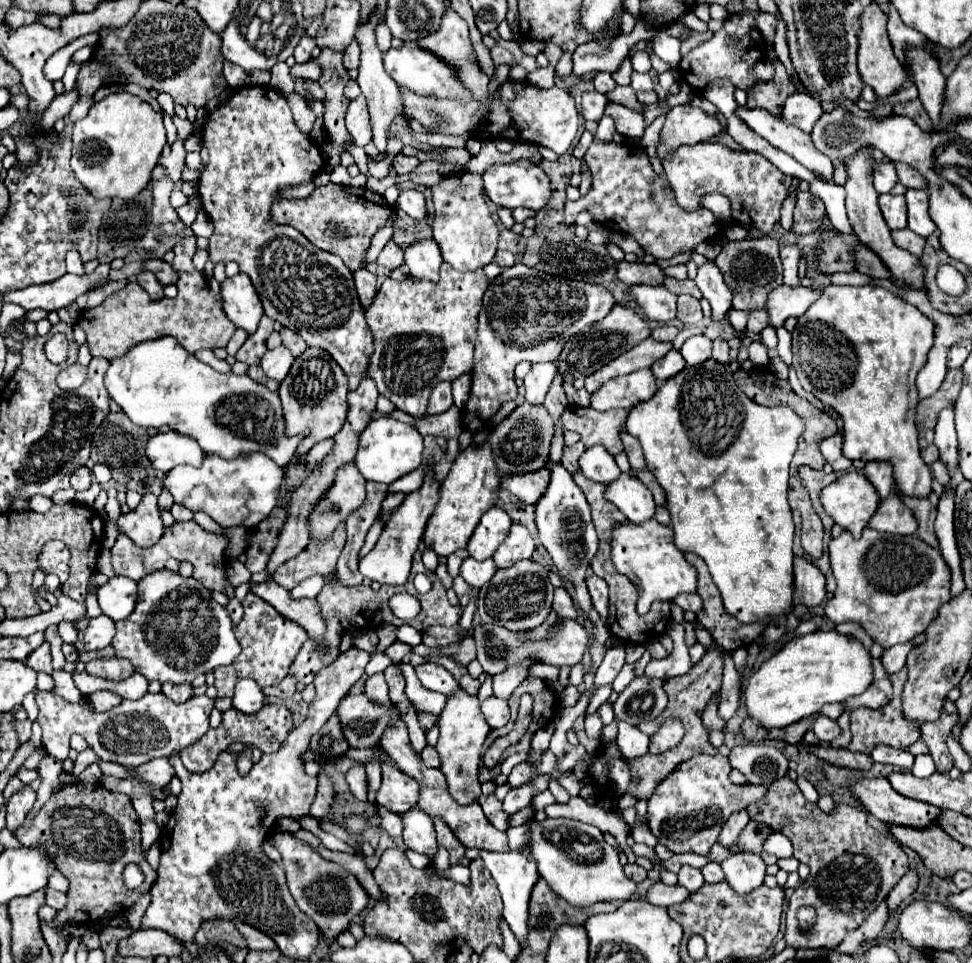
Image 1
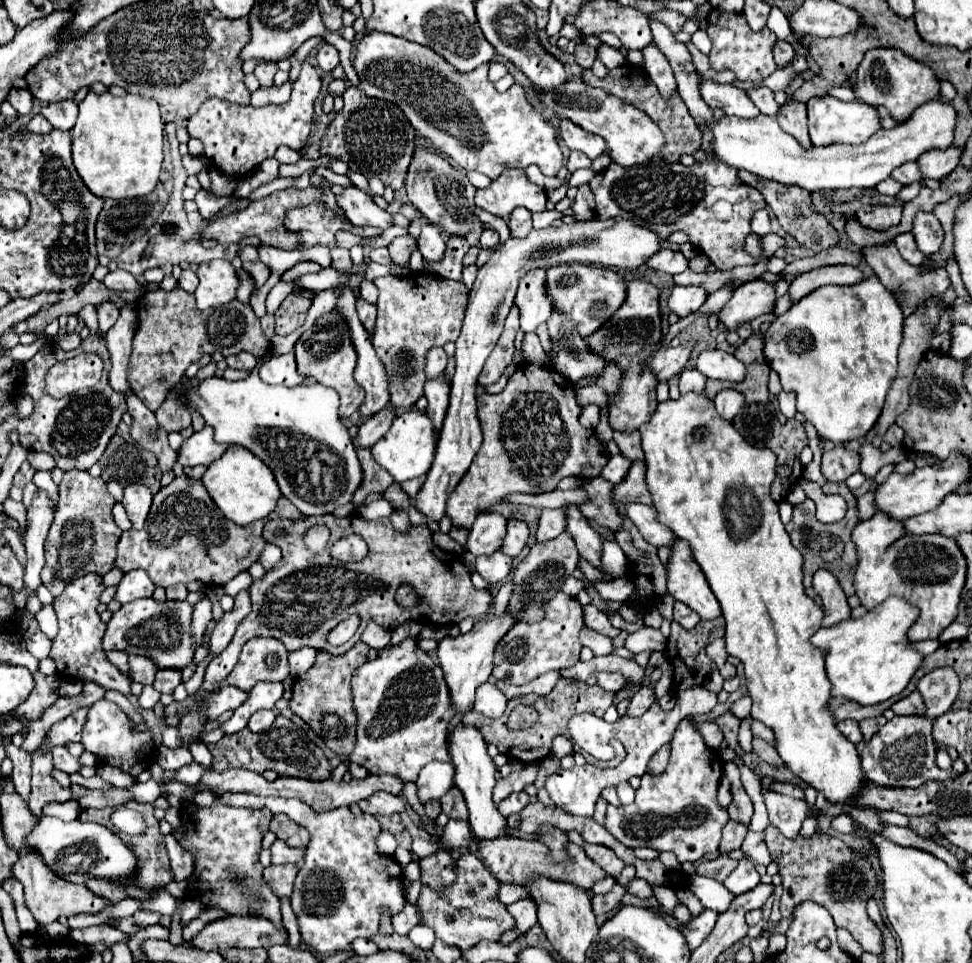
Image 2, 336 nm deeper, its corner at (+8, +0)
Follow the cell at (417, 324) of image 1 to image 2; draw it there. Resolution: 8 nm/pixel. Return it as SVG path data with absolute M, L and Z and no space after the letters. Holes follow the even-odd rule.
M410 273L406 277L384 275L376 277L374 285L380 295L376 301L378 319L372 343L390 377L390 403L406 409L424 395L424 359L428 349L458 339L468 291L462 281L442 279L430 273Z

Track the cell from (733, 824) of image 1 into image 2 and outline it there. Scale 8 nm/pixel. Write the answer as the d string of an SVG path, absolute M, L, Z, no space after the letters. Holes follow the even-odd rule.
M728 821L722 829L722 841L720 841L720 853L730 853L730 851L736 851L742 847L742 841L748 833L748 827L742 825L742 823L736 823L736 821Z

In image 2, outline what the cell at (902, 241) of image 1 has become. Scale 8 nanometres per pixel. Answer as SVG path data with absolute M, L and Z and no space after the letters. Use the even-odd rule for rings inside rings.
M902 233L902 235L898 235L898 237L894 239L894 243L896 243L900 255L902 255L908 263L912 263L912 265L918 267L918 265L924 261L924 255L922 255L922 251L918 251L912 233Z

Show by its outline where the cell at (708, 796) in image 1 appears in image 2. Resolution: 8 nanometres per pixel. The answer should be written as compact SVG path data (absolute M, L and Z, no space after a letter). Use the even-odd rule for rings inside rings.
M694 717L680 721L670 749L666 771L662 775L642 775L642 785L636 789L632 805L608 805L604 829L630 849L652 847L658 851L672 851L680 863L698 861L706 853L718 851L720 831L730 819L726 809L716 801L722 759L716 751L706 747Z

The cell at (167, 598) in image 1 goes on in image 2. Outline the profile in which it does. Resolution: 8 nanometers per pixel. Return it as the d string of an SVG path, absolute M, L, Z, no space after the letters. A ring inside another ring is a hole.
M138 599L128 605L122 605L112 619L108 621L108 629L102 641L104 651L124 651L146 655L154 659L162 669L184 669L192 663L194 647L190 633L192 605L186 601L164 601L156 603L150 599Z

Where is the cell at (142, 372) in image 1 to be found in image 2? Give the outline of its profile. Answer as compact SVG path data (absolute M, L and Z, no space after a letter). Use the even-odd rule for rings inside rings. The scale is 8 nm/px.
M254 371L250 377L240 381L210 377L198 387L190 389L186 405L198 407L206 423L216 429L216 441L244 445L258 455L274 471L282 495L290 499L304 515L332 513L336 507L350 503L362 483L362 467L356 457L356 447L348 427L338 415L338 393L330 387L320 383L296 387L268 385ZM296 437L300 437L300 447L292 449L290 441ZM320 449L330 451L330 459L324 461L330 469L304 469L302 461L318 457L316 453L320 453ZM314 471L320 475L316 477ZM324 473L328 477L324 477Z

